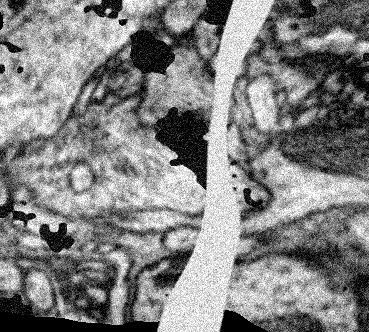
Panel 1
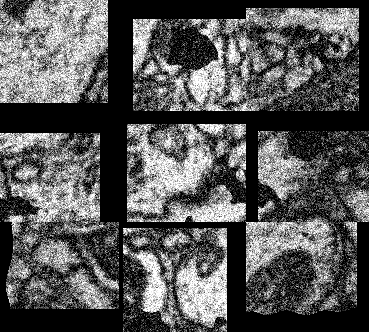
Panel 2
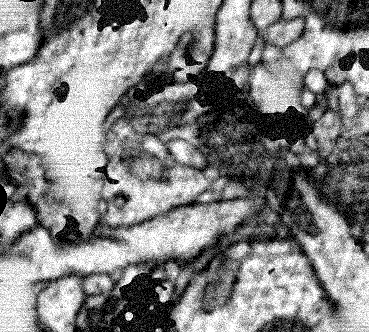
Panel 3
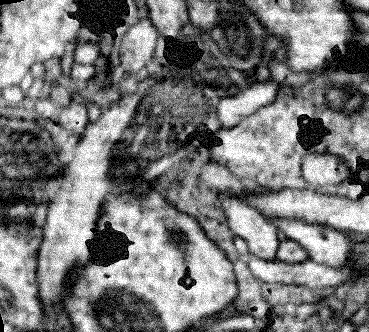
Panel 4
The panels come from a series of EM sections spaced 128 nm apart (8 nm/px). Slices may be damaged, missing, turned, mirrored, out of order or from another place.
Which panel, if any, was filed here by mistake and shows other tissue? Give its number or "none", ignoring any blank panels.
none

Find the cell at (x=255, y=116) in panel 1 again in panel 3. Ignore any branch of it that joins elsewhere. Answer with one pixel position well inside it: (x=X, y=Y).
(x=263, y=87)

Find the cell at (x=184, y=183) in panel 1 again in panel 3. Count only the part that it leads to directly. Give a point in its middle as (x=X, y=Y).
(x=148, y=179)

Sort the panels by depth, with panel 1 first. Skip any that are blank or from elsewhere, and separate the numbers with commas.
1, 2, 3, 4

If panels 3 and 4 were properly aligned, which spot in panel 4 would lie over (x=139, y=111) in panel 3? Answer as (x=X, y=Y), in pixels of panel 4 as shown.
(x=254, y=77)

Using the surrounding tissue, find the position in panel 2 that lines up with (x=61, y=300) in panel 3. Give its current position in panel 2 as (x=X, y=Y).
(x=73, y=234)

